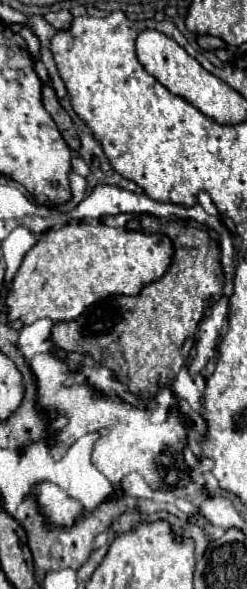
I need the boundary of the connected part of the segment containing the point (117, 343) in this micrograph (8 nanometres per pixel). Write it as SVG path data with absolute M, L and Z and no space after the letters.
M135 215L125 225L127 231L161 233L173 241L173 259L167 273L143 287L135 297L113 295L91 305L79 319L57 323L51 343L63 353L91 355L93 361L111 369L117 381L127 383L137 399L155 399L161 391L159 379L175 379L191 347L195 345L197 325L205 311L223 295L223 269L219 263L217 241L207 231L189 227L177 219L157 219Z

